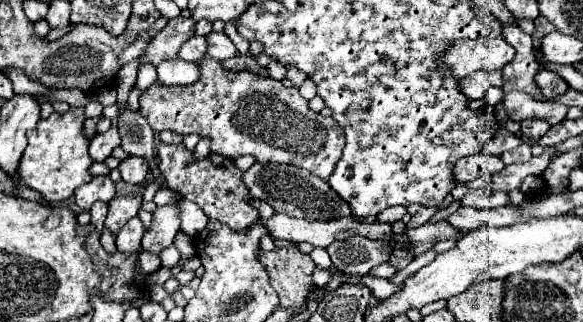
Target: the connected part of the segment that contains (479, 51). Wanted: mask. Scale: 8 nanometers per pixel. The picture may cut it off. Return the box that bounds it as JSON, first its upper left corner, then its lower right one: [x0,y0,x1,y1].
[442,37,514,79]

